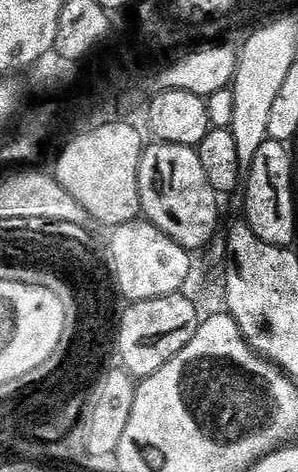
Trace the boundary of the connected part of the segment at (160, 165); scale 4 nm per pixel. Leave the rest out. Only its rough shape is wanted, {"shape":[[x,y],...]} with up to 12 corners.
{"shape":[[151,143],[139,208],[181,248],[211,244],[219,201],[192,146]]}

